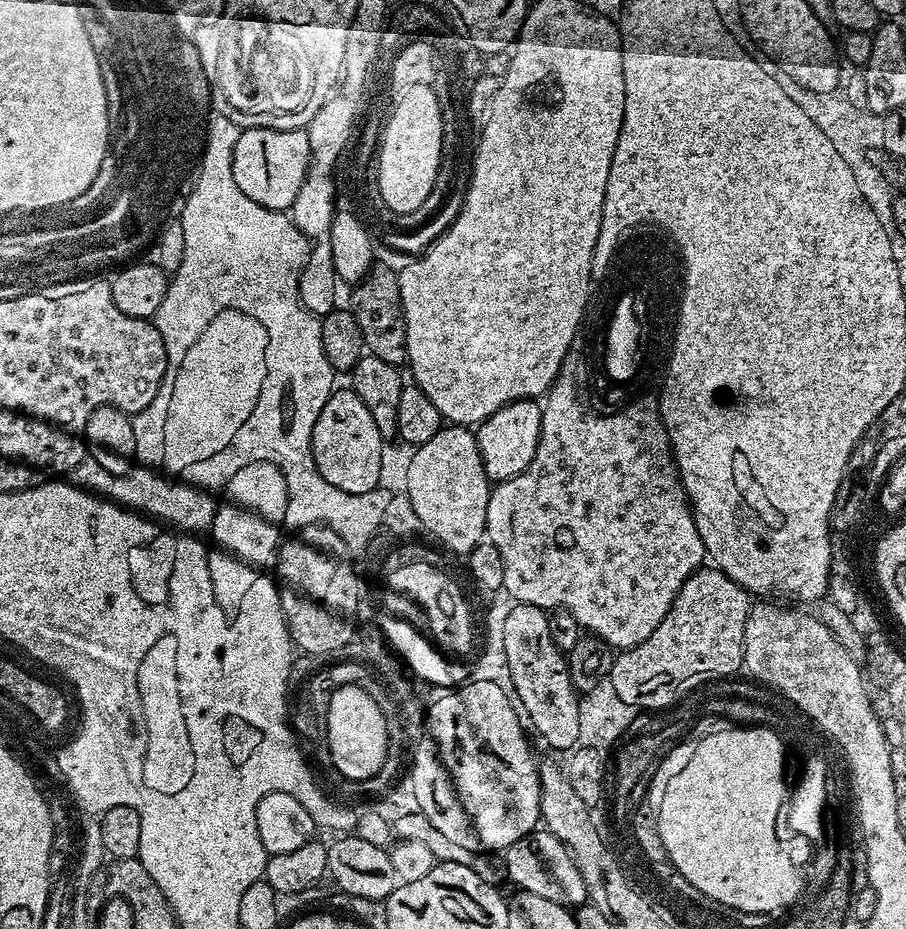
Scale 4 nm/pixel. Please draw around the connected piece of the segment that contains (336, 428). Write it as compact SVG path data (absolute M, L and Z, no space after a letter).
M351 387L333 391L332 397L322 406L318 422L312 431L312 457L318 474L330 486L338 486L346 494L366 494L381 487L380 471L384 468L384 448L386 441L380 436L370 410L362 403L362 398Z

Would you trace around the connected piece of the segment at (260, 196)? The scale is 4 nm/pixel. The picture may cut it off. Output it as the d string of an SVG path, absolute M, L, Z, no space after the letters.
M245 128L238 138L238 146L234 146L234 182L238 182L238 190L242 190L246 198L258 202L258 206L284 212L291 209L298 198L298 190L302 190L311 163L310 138L305 129Z

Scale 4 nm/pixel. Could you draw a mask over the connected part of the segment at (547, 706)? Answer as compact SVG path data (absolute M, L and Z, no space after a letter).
M513 603L510 614L505 618L503 645L511 678L510 688L514 696L516 691L515 699L526 720L528 715L527 723L530 728L532 723L533 730L550 747L557 748L564 754L577 747L580 742L578 738L580 696L570 682L565 653L560 651L550 636L548 618L549 613L543 608Z

